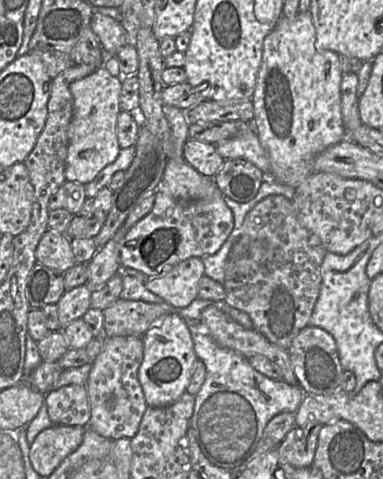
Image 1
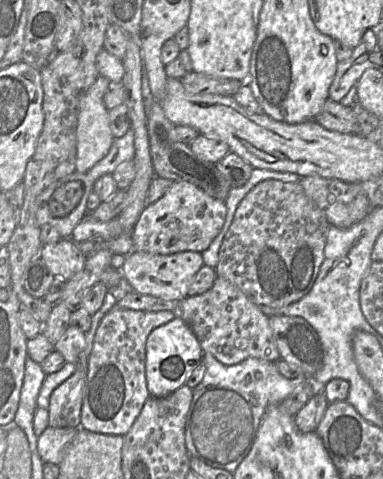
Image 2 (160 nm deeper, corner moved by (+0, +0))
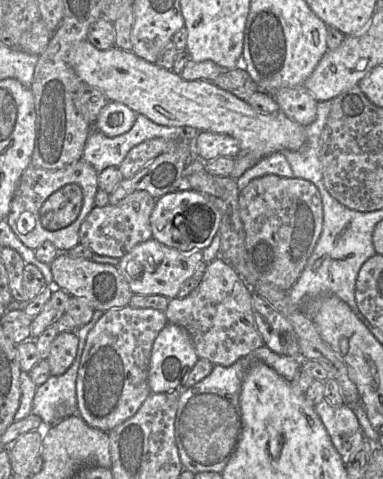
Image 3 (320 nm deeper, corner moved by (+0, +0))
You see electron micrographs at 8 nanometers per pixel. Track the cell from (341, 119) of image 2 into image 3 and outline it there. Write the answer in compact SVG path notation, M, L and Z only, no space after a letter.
M304 85L281 88L271 96L282 113L303 127L316 119L318 101Z

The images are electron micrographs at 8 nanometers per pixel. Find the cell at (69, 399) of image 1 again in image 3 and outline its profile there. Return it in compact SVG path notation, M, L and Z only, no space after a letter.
M61 332L51 343L50 353L47 361L50 366L51 375L61 375L73 363L79 344L76 332Z

